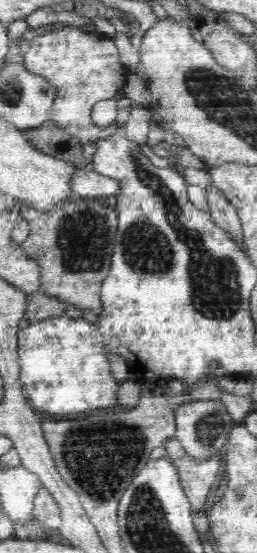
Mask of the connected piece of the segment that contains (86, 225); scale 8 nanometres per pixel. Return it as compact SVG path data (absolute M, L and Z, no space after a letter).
M84 198L79 202L69 200L60 203L48 211L40 211L22 203L20 216L29 223L30 228L29 236L21 245L25 254L37 262L44 294L82 311L105 313L102 310L100 288L110 273L114 238L118 229L116 209Z

